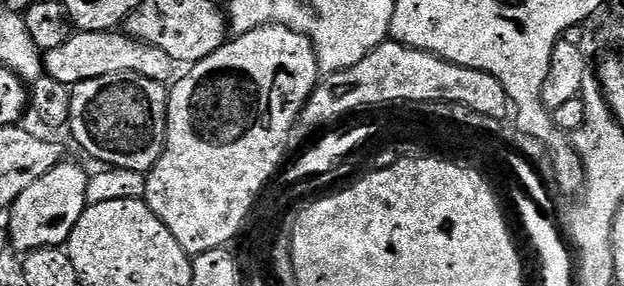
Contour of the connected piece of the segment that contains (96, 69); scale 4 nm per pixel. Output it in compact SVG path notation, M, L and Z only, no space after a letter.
M82 30L73 33L66 44L53 50L43 51L42 70L45 75L69 88L77 86L82 80L98 80L98 76L118 76L118 72L134 72L138 76L146 76L155 82L168 84L177 77L178 63L161 48L131 38L123 32Z

